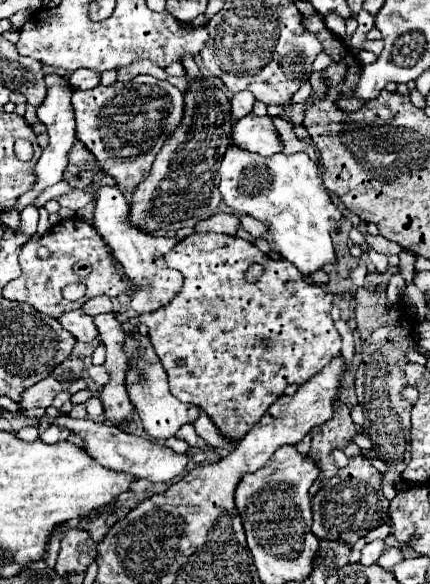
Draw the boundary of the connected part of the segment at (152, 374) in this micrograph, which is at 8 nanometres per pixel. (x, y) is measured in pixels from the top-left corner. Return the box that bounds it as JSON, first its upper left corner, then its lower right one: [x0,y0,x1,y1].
[124,331,202,439]

